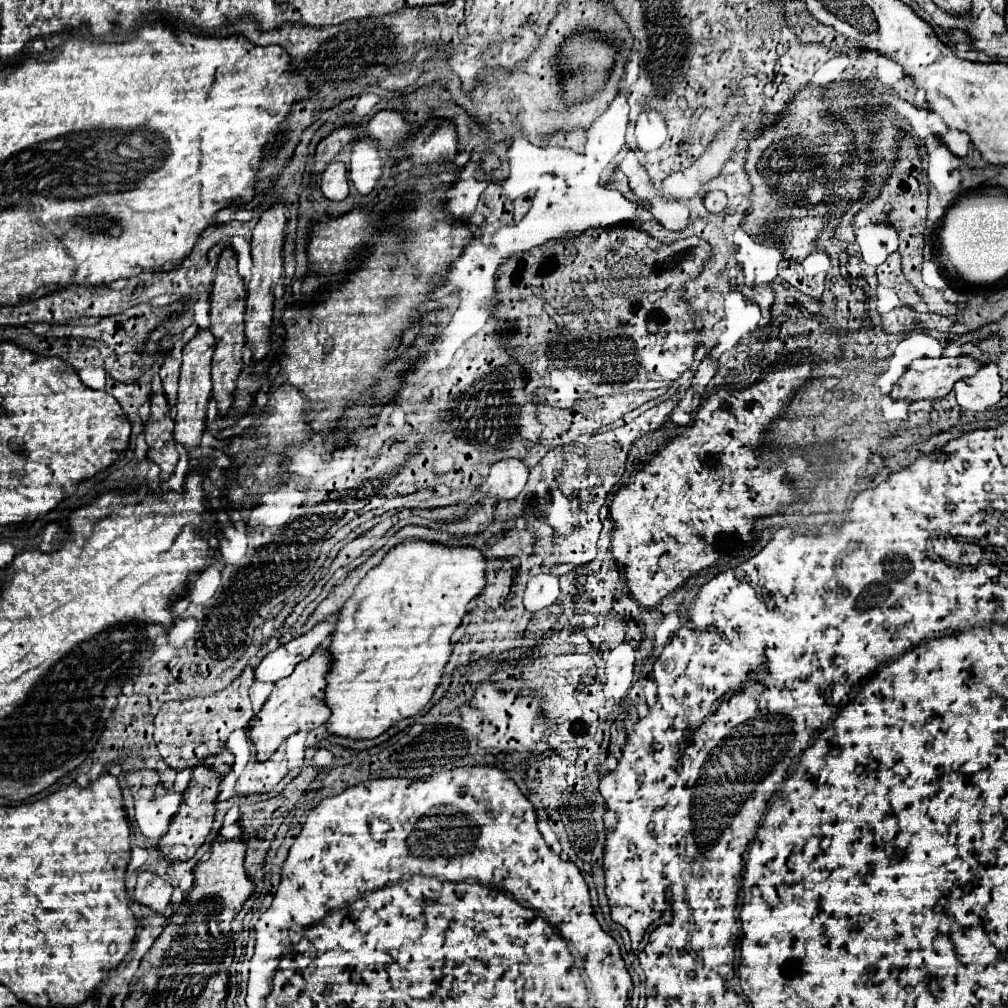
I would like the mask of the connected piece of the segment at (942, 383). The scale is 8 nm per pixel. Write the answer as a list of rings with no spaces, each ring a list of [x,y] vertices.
[[[970,356],[918,358],[918,360],[914,360],[914,362],[908,366],[906,374],[894,384],[890,396],[892,396],[894,400],[898,400],[898,398],[910,398],[910,400],[914,400],[914,402],[916,402],[916,400],[926,400],[926,398],[942,398],[942,396],[946,396],[946,394],[952,390],[952,386],[954,386],[958,380],[962,380],[962,378],[966,378],[966,376],[974,376],[974,374],[980,370],[980,366],[984,366],[984,362],[982,362],[982,360],[976,360],[976,358],[970,358]]]

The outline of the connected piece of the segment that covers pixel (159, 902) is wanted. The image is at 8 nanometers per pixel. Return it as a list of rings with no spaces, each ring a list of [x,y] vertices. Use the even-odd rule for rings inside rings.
[[[146,870],[138,874],[138,884],[134,888],[134,900],[144,906],[150,906],[156,912],[164,912],[164,908],[170,904],[172,892],[174,892],[174,886],[170,882]]]

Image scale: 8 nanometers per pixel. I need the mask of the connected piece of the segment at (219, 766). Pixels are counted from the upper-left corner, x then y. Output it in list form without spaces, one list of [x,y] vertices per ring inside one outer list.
[[[222,748],[222,750],[220,750],[218,754],[214,754],[212,758],[214,758],[214,768],[216,768],[218,772],[222,772],[222,774],[226,774],[228,768],[232,766],[232,762],[234,762],[234,754],[232,754],[230,750],[226,750],[226,748]]]

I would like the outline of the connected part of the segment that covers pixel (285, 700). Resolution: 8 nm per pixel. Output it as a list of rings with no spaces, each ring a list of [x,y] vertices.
[[[318,648],[312,652],[312,656],[306,662],[300,662],[294,672],[288,678],[282,678],[276,682],[272,694],[260,708],[260,712],[254,716],[252,722],[252,742],[256,746],[258,760],[268,760],[282,740],[286,740],[290,734],[298,730],[314,730],[320,726],[328,724],[330,718],[330,708],[324,702],[324,692],[326,692],[326,676],[330,672],[330,662],[332,656],[326,648]]]

